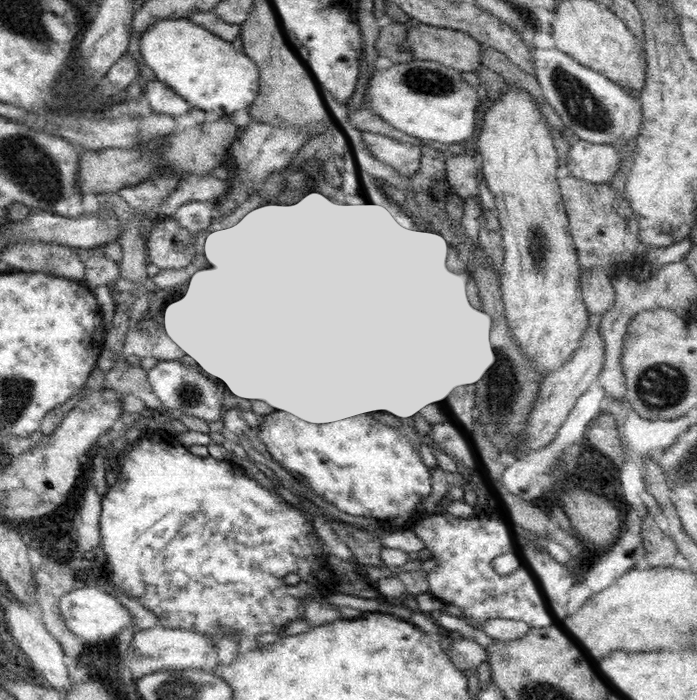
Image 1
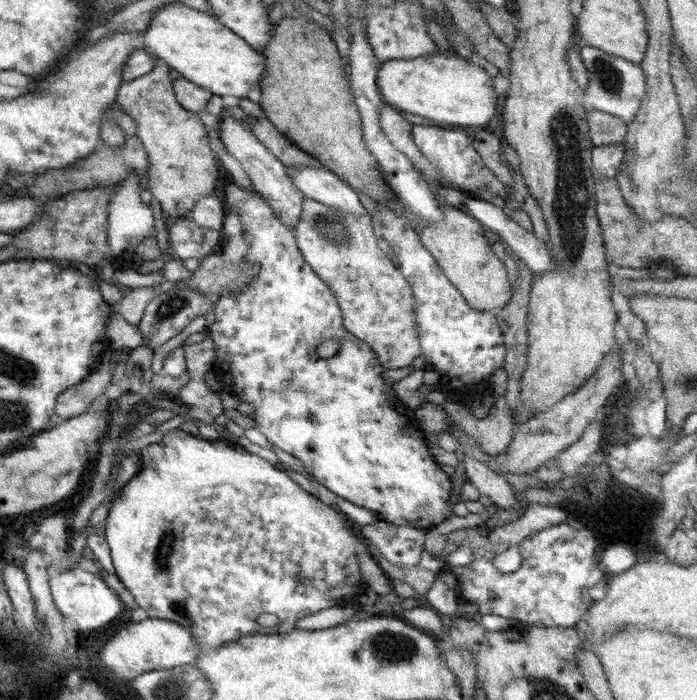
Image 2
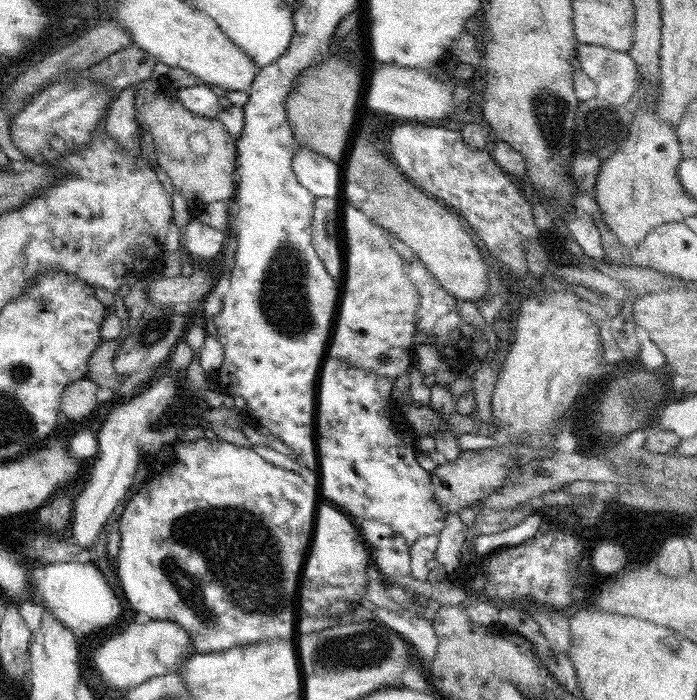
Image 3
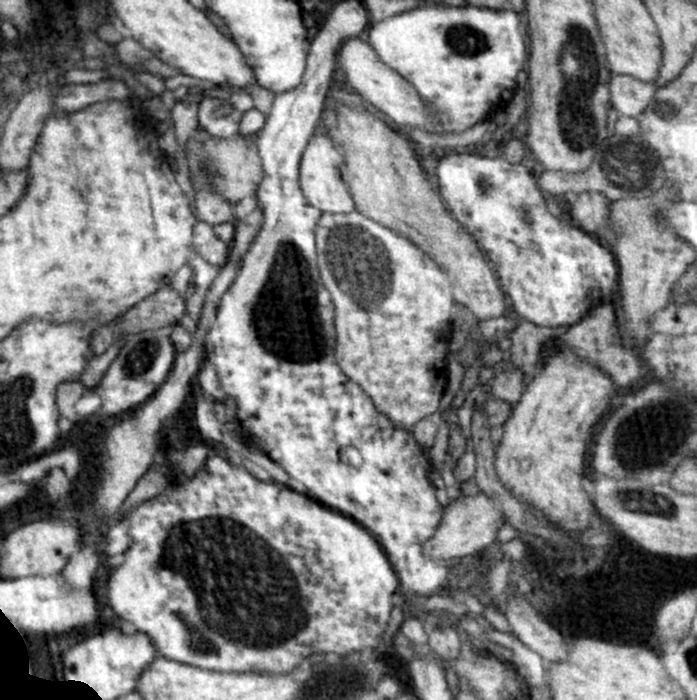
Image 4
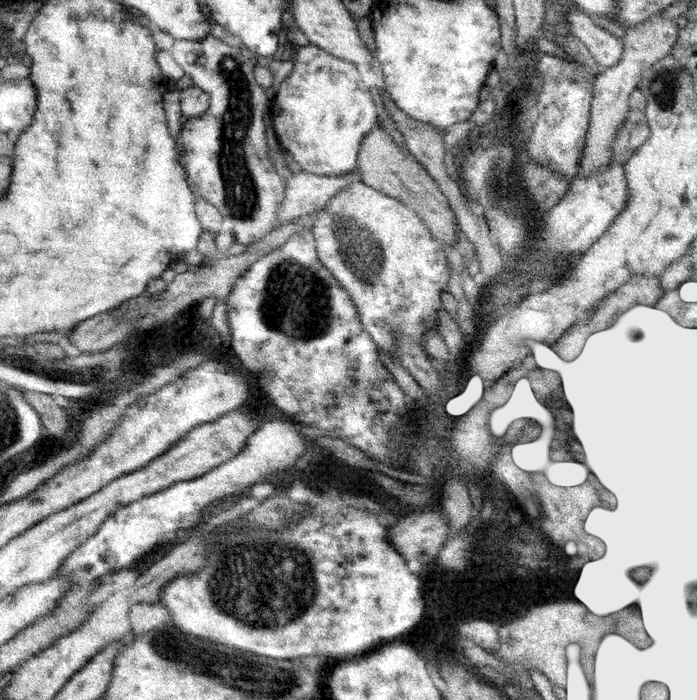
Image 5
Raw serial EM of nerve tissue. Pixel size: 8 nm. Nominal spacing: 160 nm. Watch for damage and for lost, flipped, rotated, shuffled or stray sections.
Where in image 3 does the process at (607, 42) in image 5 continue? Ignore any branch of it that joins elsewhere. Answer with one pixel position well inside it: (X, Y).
(614, 72)

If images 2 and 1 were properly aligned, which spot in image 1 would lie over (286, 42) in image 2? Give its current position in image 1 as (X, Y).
(268, 47)

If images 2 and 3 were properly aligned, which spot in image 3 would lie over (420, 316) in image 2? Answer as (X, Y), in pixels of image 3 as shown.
(408, 315)

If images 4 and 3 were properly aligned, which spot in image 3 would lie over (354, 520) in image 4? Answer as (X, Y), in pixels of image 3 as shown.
(332, 497)

